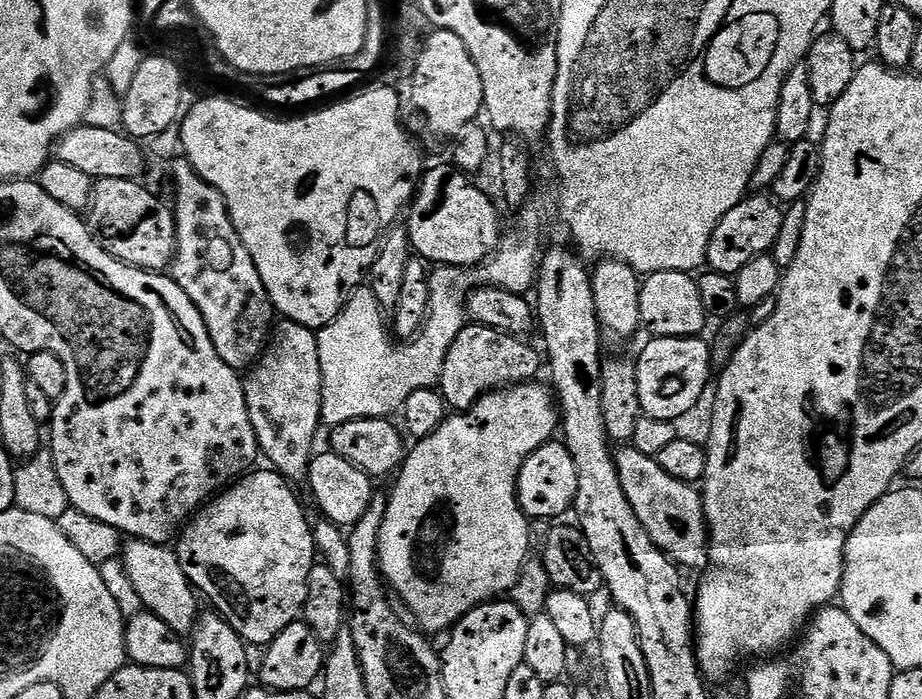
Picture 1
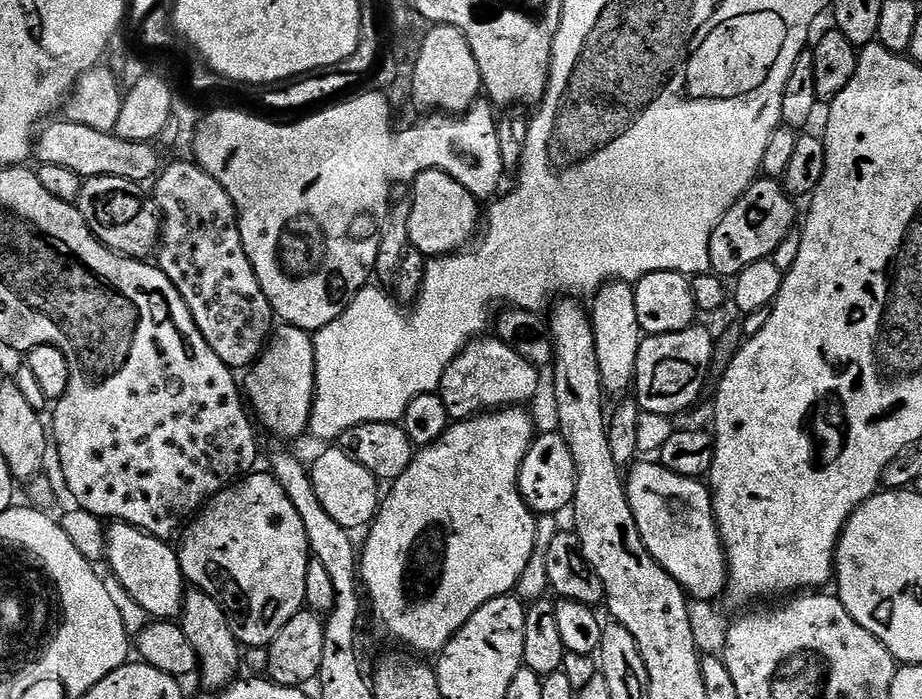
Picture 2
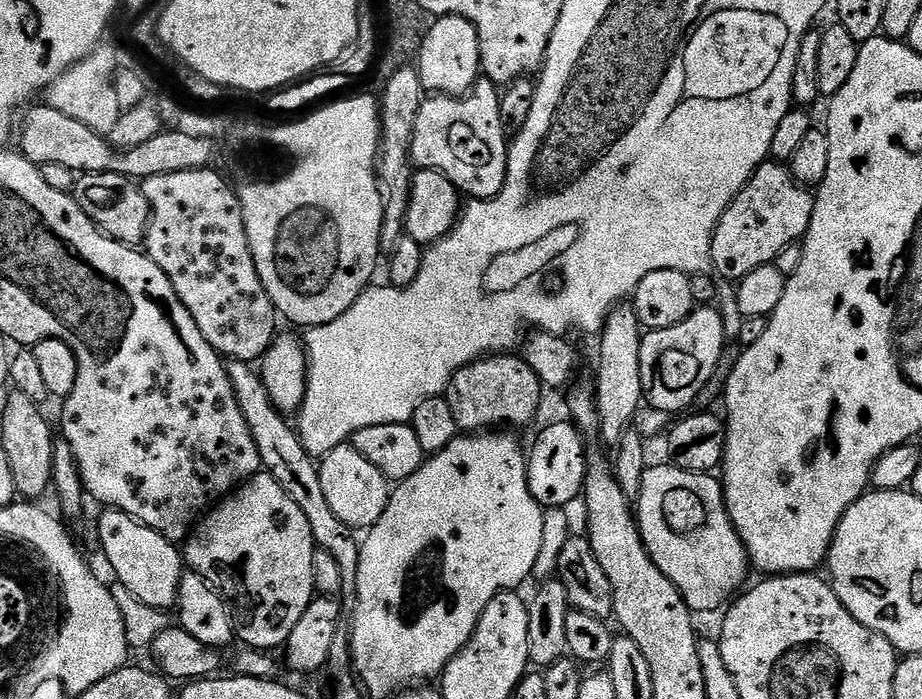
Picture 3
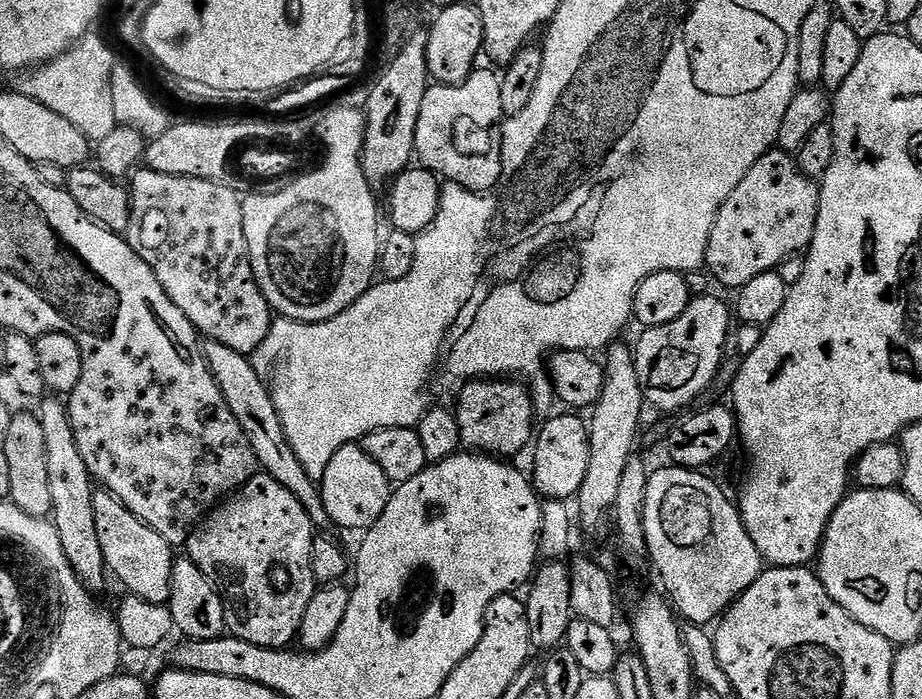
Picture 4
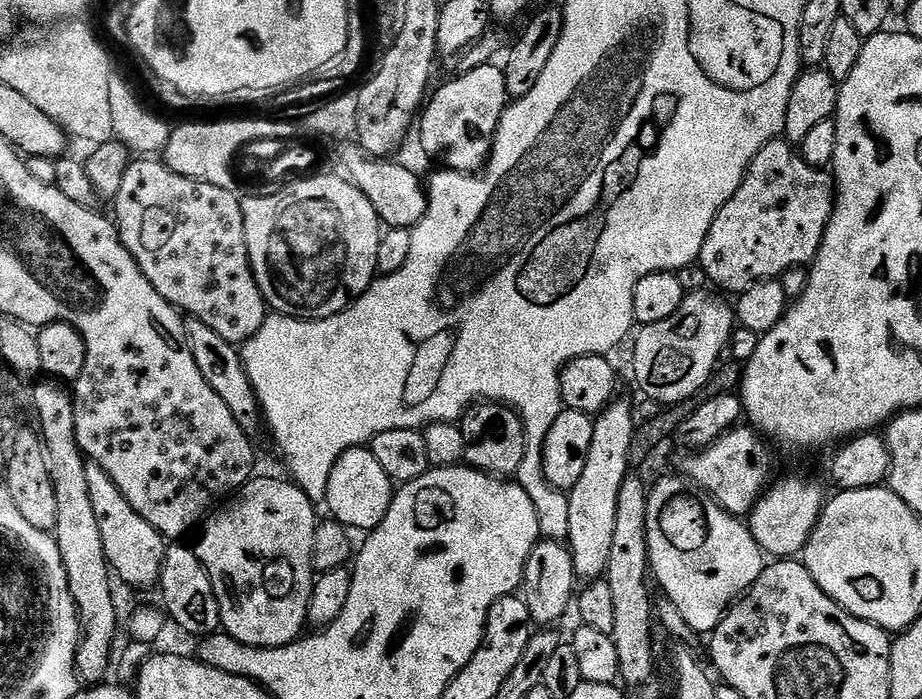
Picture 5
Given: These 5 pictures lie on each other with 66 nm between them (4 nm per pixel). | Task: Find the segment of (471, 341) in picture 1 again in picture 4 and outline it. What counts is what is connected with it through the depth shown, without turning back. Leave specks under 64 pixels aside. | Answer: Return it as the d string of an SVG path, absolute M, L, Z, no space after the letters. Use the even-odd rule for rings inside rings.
M477 378L469 380L459 389L460 397L457 398L456 404L454 403L454 411L458 418L458 430L460 431L460 443L465 449L481 453L486 456L495 456L497 458L512 458L508 456L516 456L524 447L531 445L534 440L534 428L532 432L532 419L538 415L537 409L532 403L531 391L519 379L516 378Z

